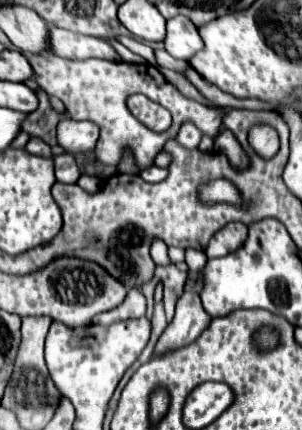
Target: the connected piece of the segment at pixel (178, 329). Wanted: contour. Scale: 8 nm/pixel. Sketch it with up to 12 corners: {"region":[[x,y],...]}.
{"region":[[185,291],[154,354],[194,342],[212,318]]}

